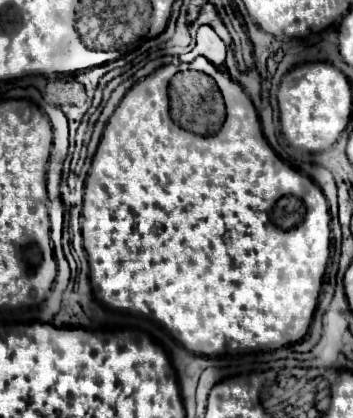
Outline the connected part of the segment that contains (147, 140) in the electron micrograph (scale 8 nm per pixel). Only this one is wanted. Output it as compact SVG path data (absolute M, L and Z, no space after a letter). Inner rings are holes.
M198 56L198 58L196 58L194 62L190 62L188 66L190 66L190 68L198 68L198 70L202 70L202 72L206 72L206 74L210 74L210 76L218 82L218 86L216 86L216 82L214 82L210 76L206 76L206 74L202 74L202 72L196 72L196 70L190 70L190 72L178 74L178 88L170 88L170 112L168 112L168 98L166 98L168 82L170 82L170 78L172 78L178 70L182 70L182 68L180 68L180 66L174 66L174 64L162 66L162 68L158 68L156 72L152 72L150 76L146 76L144 80L136 82L136 84L126 92L126 96L122 98L122 102L118 104L118 108L114 110L114 114L110 116L110 120L108 120L108 124L106 124L106 128L104 128L102 140L100 140L98 150L96 150L96 154L94 154L94 160L92 160L92 168L90 168L90 172L88 172L88 176L86 176L86 182L84 182L84 208L82 208L82 242L84 242L84 250L86 250L86 254L88 254L92 292L94 292L94 296L96 296L98 302L108 304L108 306L112 306L112 308L118 308L118 310L130 310L130 312L140 312L140 314L150 314L152 318L156 318L158 322L162 322L162 324L164 324L164 326L174 334L174 338L176 338L176 340L178 340L186 350L190 350L190 352L194 352L194 354L200 354L200 356L214 356L214 354L222 354L224 350L228 352L228 350L238 350L238 348L258 348L258 346L270 346L272 350L276 350L276 348L282 348L282 346L286 346L286 344L294 344L294 342L302 340L302 338L306 336L306 332L308 332L310 320L312 320L314 310L316 310L318 304L318 297L322 286L322 276L325 274L328 264L328 256L330 256L330 214L328 214L328 202L326 202L322 190L320 190L320 188L318 188L318 186L316 186L308 176L290 166L287 162L281 159L272 148L270 148L270 144L266 142L266 138L264 138L264 134L262 134L262 126L260 126L260 120L258 120L258 114L256 114L256 108L254 108L252 100L248 98L248 94L244 92L244 88L242 88L236 80L232 80L226 72L222 72L220 68L216 68L212 62L208 62L208 60L202 58L202 56ZM278 200L280 200L280 204L278 204L278 208L276 208L274 214L272 214L274 222L278 222L282 228L290 228L290 226L294 226L294 224L300 222L300 216L304 216L304 219L300 224L298 224L298 226L294 226L294 228L290 228L290 230L282 230L282 228L278 228L278 226L274 226L274 224L270 222L270 210L274 208L274 204L276 204Z

